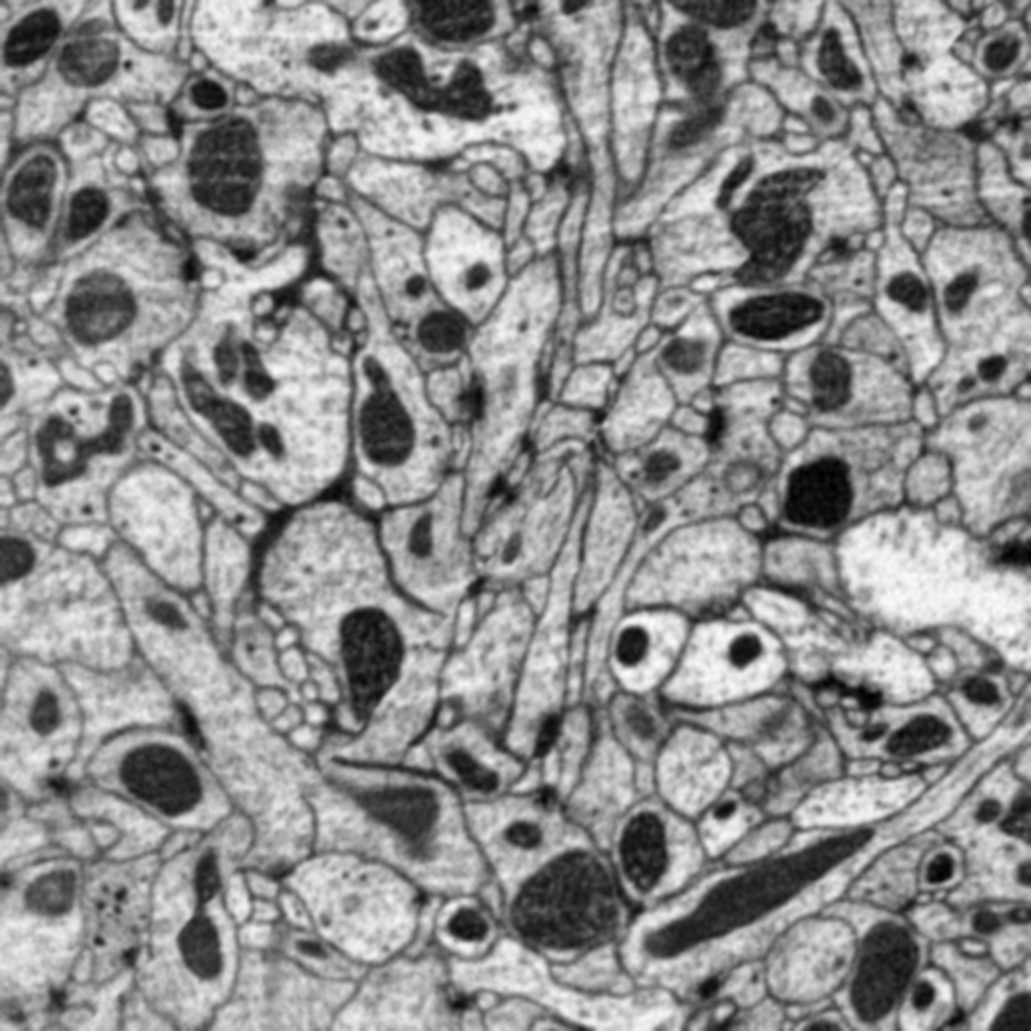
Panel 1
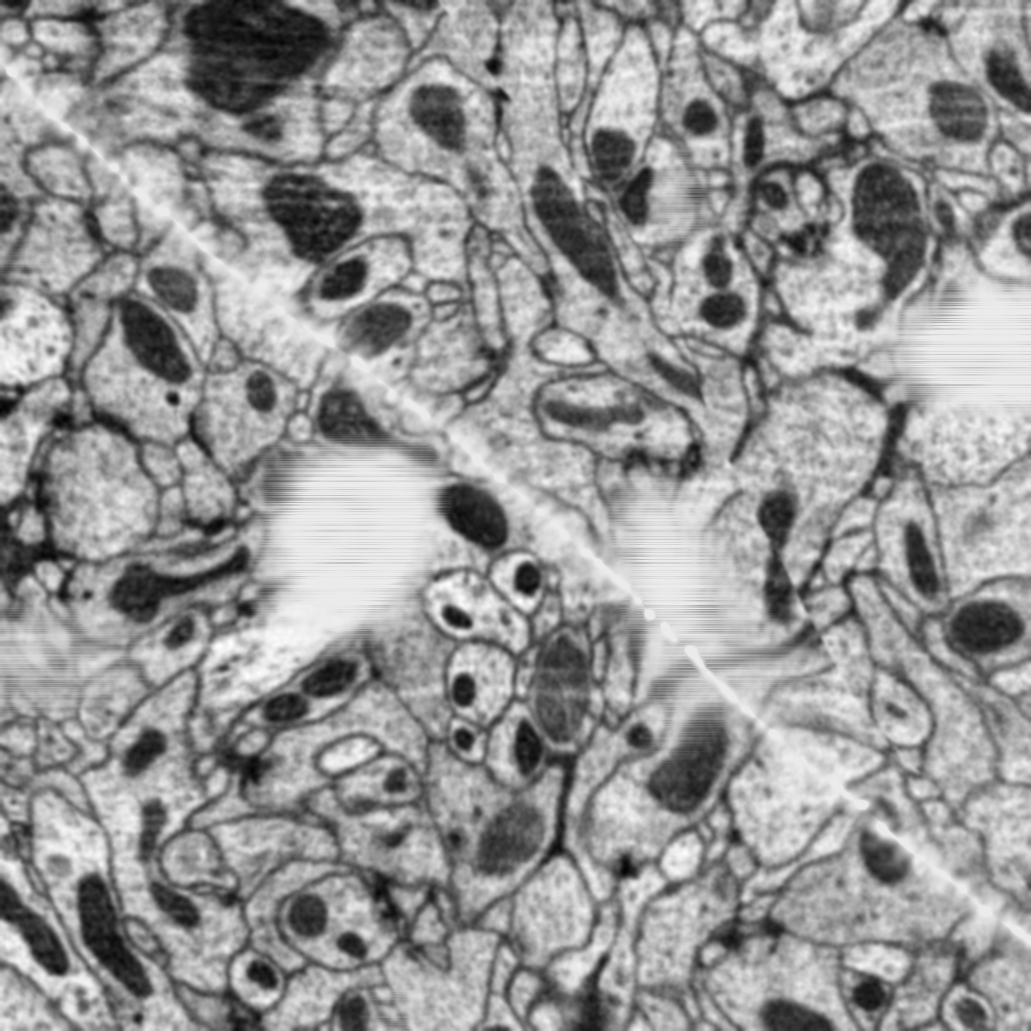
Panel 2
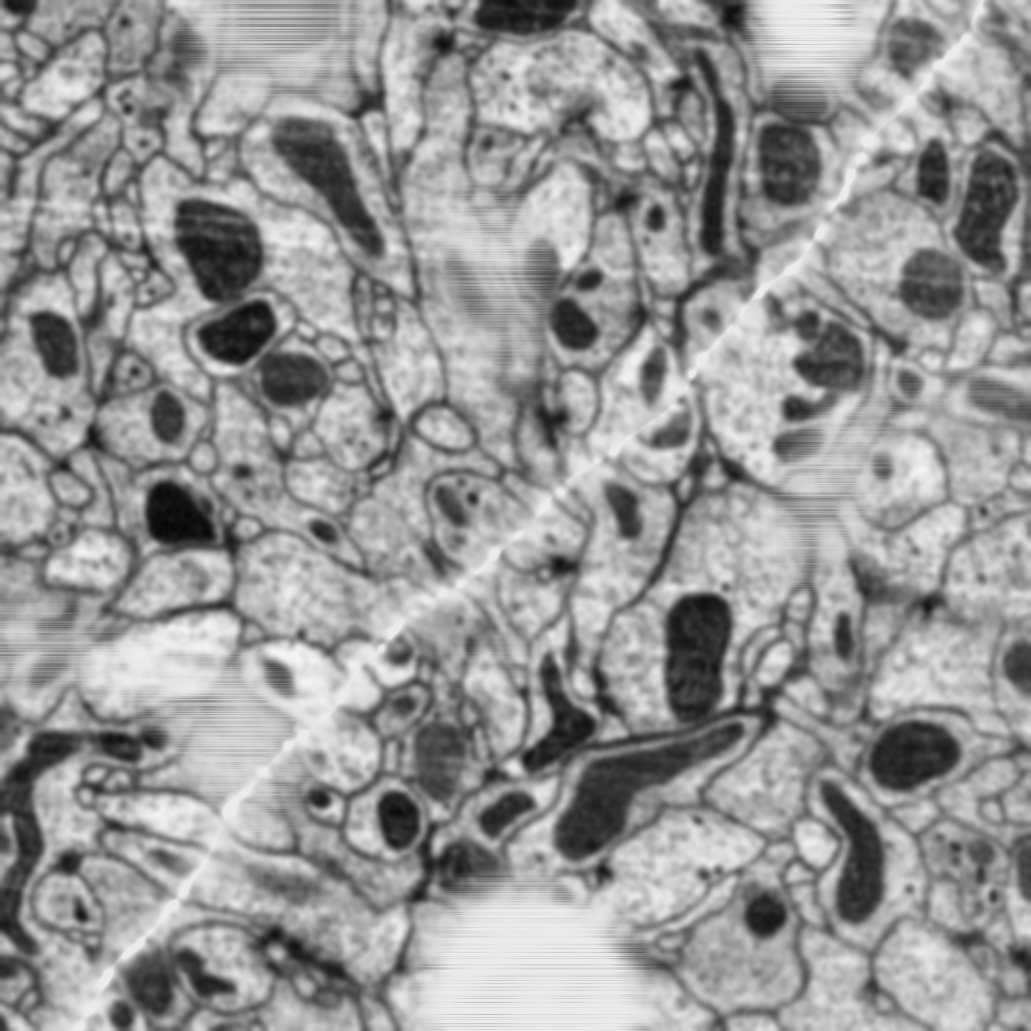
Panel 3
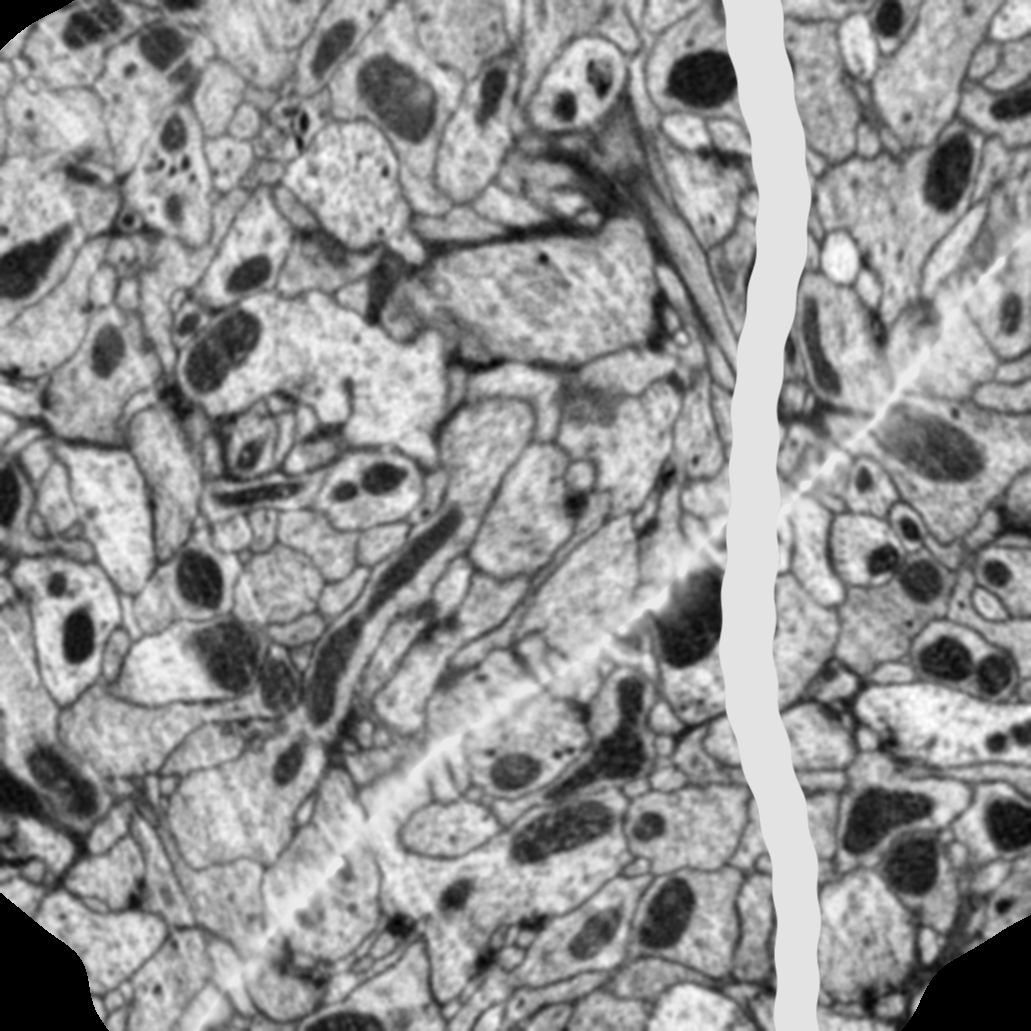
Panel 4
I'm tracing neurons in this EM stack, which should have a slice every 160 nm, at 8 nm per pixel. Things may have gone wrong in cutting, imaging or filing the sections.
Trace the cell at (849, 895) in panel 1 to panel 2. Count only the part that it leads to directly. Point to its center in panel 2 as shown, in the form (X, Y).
(255, 846)

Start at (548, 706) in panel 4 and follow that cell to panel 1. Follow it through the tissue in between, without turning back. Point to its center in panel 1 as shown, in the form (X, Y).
(686, 354)

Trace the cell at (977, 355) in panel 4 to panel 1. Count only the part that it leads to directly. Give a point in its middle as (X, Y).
(597, 972)

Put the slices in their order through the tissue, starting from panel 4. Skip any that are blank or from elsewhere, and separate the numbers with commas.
4, 2, 3, 1

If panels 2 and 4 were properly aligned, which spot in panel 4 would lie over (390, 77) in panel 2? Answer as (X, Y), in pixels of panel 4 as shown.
(311, 966)

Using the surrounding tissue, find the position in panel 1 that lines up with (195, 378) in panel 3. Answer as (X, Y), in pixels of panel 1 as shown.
(805, 351)

